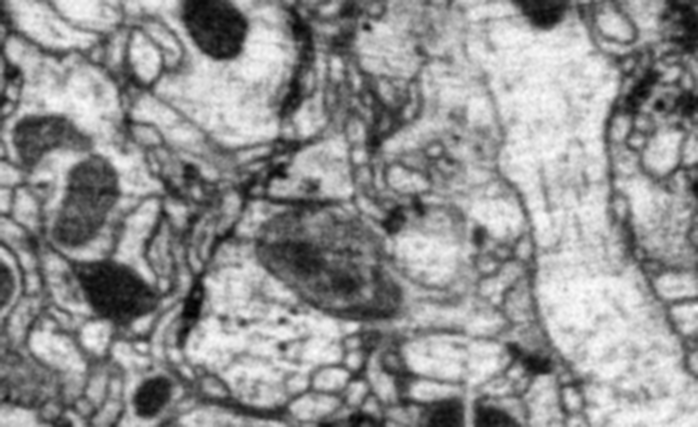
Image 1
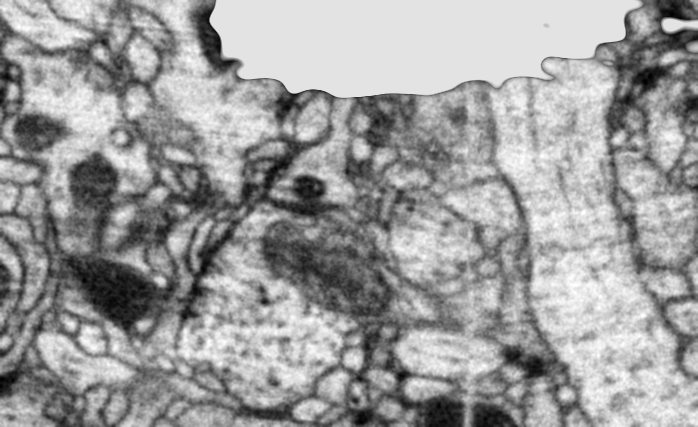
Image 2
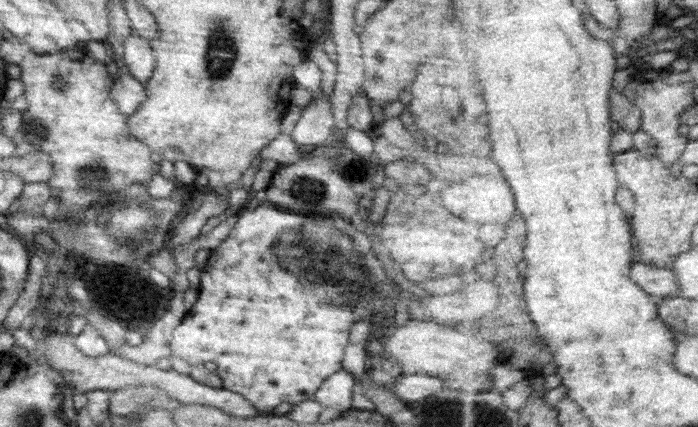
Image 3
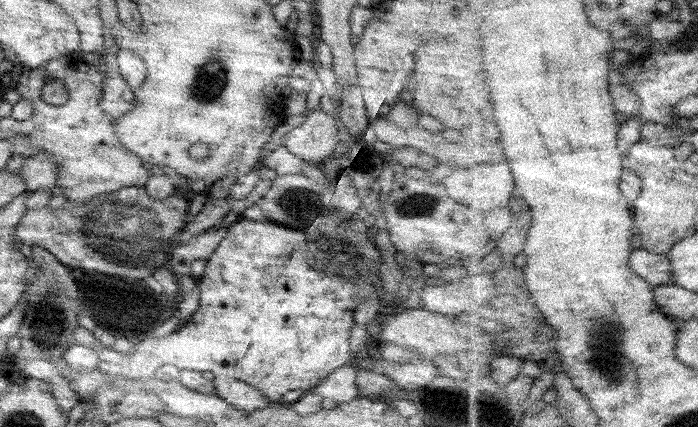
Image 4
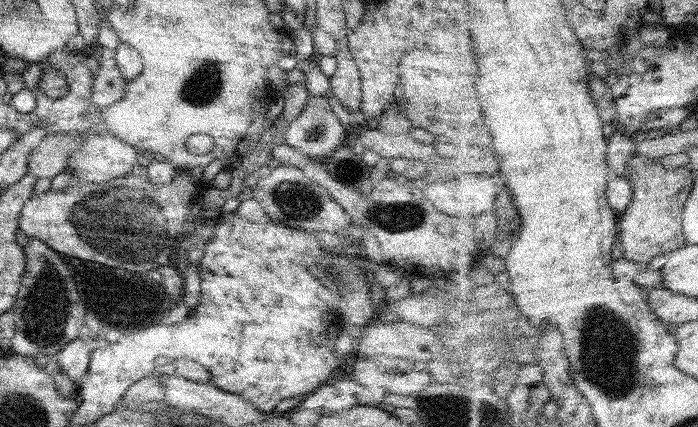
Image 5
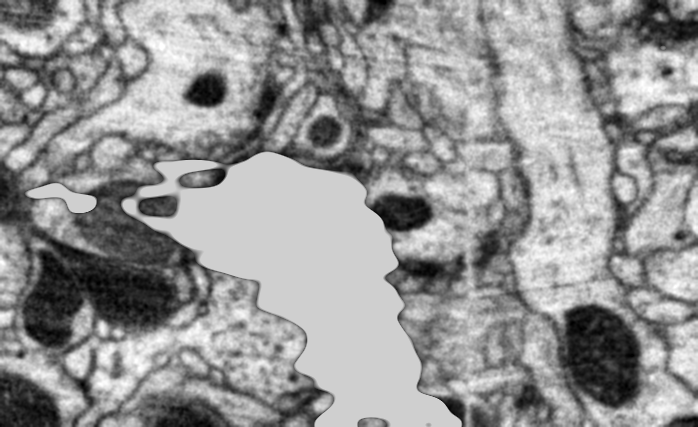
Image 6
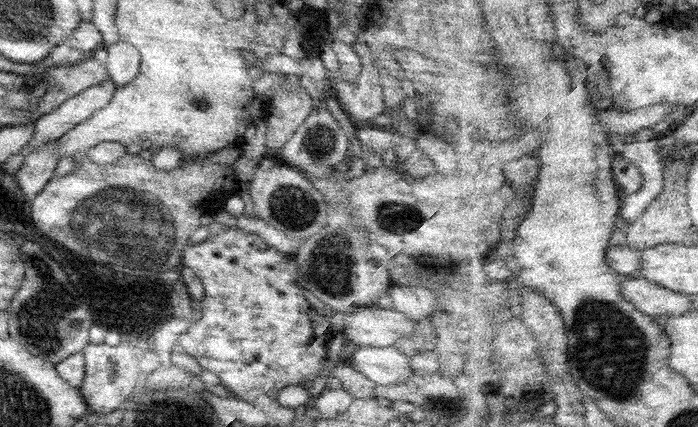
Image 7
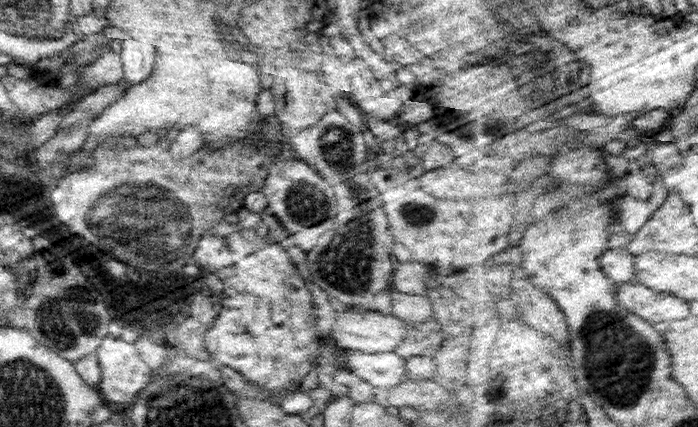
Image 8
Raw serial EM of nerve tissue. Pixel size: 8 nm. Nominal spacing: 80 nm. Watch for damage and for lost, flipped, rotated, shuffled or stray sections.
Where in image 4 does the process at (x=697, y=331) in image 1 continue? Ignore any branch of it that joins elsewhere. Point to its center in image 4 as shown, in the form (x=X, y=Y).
(x=678, y=302)

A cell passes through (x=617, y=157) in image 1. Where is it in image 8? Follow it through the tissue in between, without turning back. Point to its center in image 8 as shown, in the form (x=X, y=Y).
(x=672, y=230)

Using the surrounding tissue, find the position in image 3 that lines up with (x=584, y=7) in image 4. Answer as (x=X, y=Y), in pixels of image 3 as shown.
(x=579, y=17)

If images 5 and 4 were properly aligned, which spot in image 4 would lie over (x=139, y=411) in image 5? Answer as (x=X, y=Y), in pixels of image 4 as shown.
(x=141, y=419)

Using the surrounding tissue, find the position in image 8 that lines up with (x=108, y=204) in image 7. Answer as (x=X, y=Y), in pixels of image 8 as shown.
(x=124, y=200)

